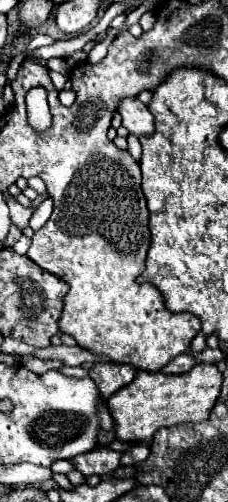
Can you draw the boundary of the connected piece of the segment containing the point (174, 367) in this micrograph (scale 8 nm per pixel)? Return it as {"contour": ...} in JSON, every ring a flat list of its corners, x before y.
{"contour":[[182,353,182,355,178,355,178,357,174,357,164,369,162,369,162,373,168,373,168,375,178,375,178,373,188,373,192,367,196,367,198,365,198,361,196,361,196,357,192,357,190,353]]}

